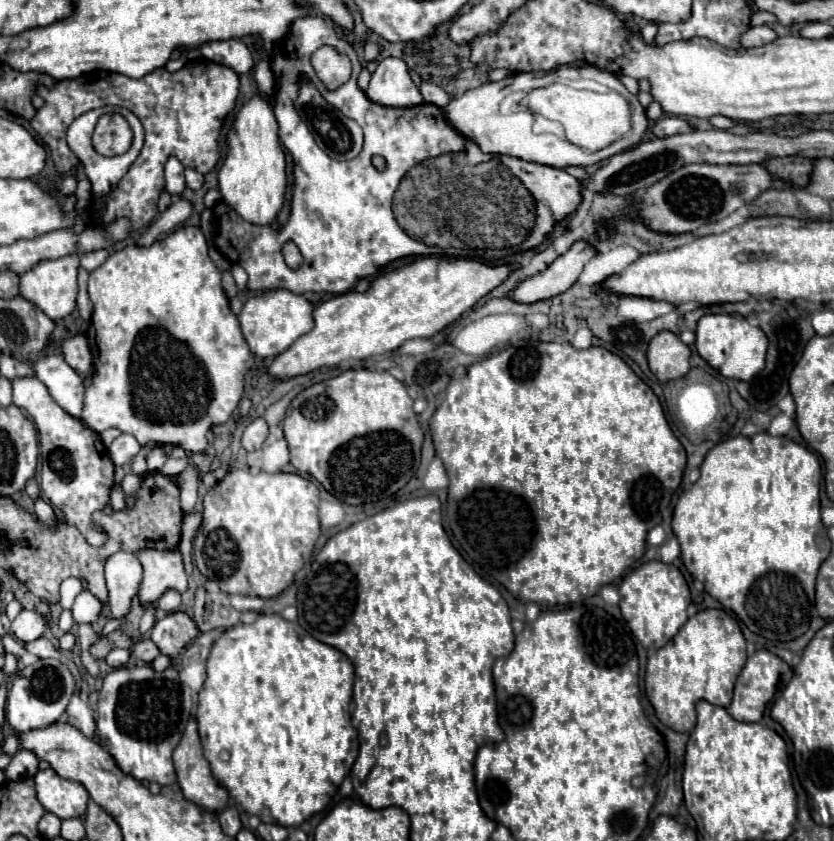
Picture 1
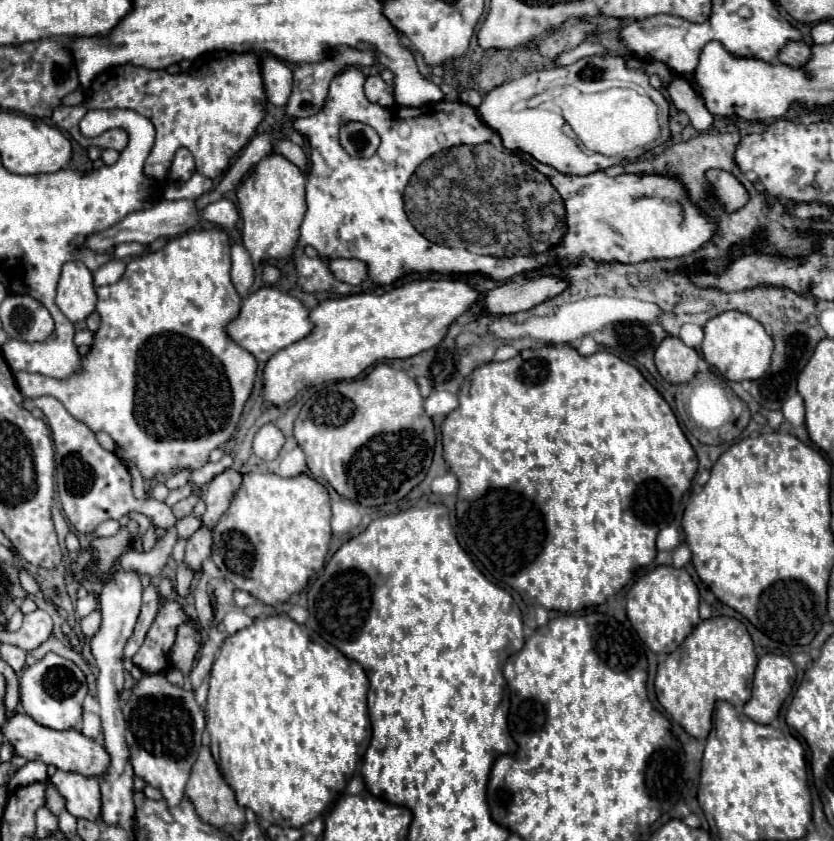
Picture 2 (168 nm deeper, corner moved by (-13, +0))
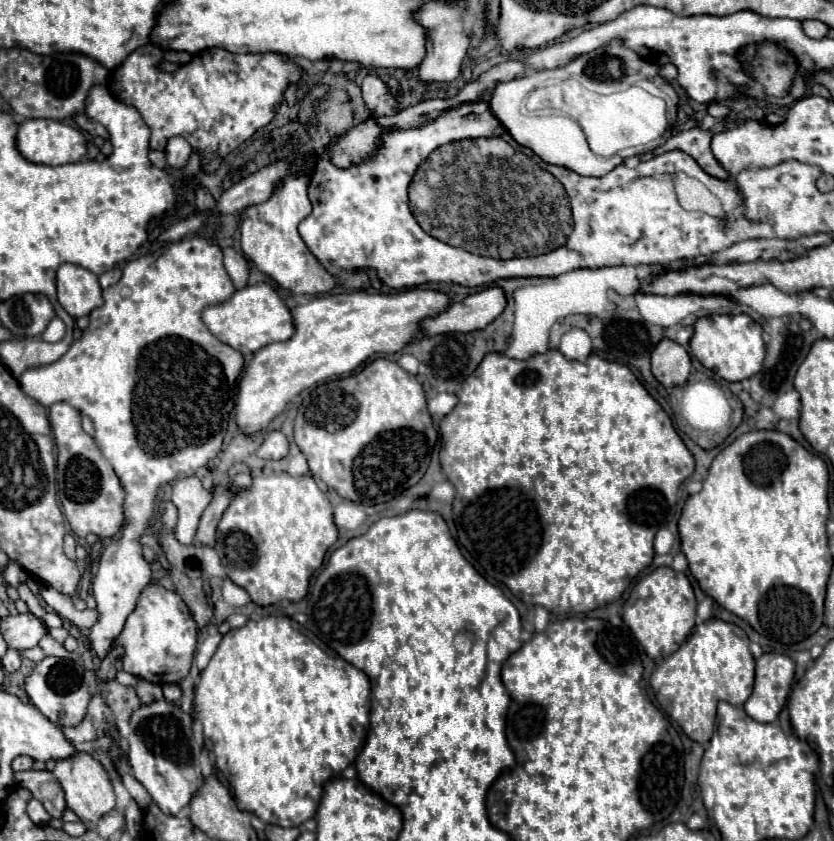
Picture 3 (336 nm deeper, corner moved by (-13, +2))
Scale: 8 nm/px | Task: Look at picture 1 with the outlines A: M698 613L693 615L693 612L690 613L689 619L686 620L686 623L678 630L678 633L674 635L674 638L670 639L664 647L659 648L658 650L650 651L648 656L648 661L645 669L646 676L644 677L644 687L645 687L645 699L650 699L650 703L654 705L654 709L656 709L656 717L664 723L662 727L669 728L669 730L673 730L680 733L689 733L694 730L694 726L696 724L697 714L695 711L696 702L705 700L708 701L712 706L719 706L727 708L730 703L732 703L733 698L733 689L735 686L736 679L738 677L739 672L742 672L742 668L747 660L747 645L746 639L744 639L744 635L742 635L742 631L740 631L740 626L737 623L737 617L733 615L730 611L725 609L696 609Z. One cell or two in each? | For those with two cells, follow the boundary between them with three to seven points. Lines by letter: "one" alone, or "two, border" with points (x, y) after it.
A: one

